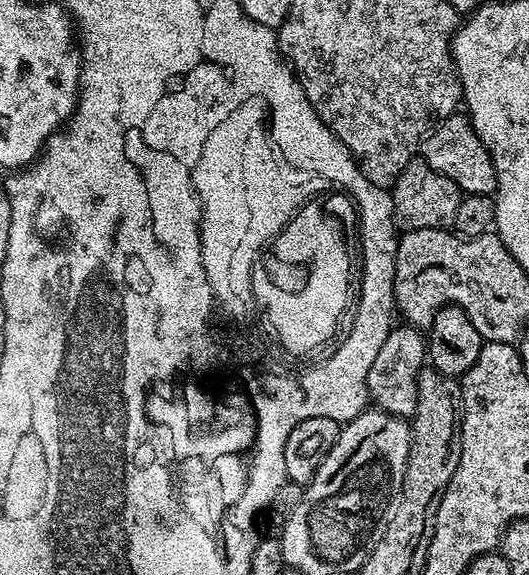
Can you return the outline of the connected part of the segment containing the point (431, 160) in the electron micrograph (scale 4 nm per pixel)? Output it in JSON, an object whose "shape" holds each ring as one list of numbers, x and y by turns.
{"shape":[[463,112,451,113,432,132,425,133,418,153,426,164,434,167,434,171,446,175,446,179,455,183,461,194,477,193,484,196,495,194,496,172,492,156,486,151,482,139,478,139,471,121]]}

